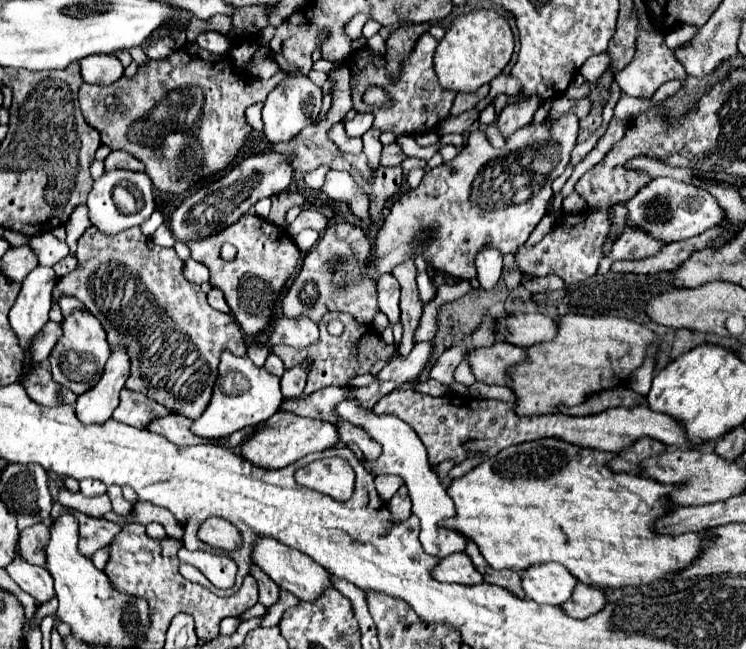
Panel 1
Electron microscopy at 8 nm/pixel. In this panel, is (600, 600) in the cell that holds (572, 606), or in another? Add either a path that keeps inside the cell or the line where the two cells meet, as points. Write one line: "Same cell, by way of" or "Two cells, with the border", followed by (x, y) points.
Same cell, by way of (586, 611)

